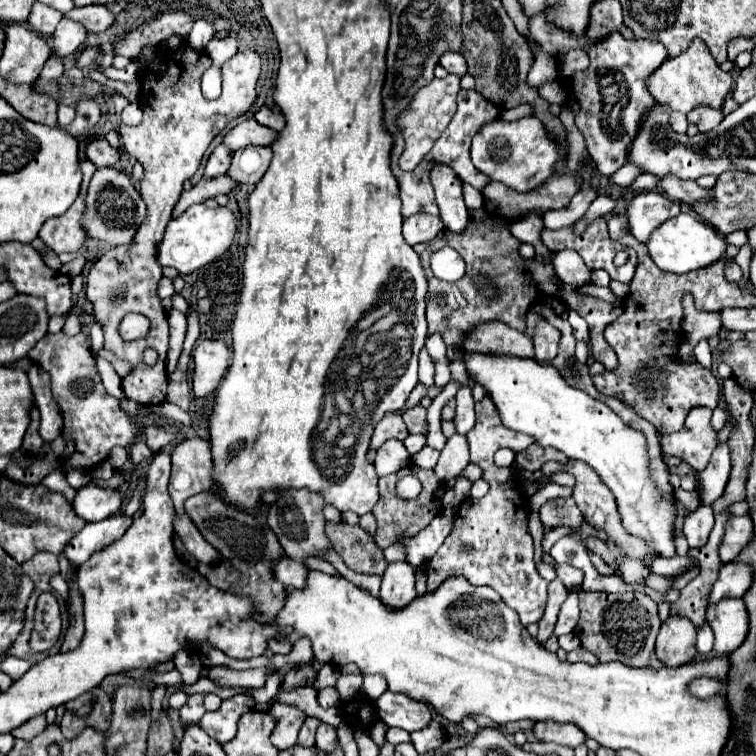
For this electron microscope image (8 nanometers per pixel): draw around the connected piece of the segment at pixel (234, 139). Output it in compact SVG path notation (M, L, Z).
M244 119L224 135L222 145L236 151L246 145L270 145L274 139L276 139L276 131L262 127L254 119Z

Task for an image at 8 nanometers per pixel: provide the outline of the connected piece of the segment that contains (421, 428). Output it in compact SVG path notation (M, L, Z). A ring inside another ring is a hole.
M422 405L404 411L402 419L410 433L426 433L426 409Z

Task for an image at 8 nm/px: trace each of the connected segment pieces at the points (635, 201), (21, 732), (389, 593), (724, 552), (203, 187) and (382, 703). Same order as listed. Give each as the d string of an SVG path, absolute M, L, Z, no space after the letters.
M656 191L638 193L628 201L626 209L630 233L644 243L648 239L648 233L652 233L656 225L664 223L668 217L676 217L680 211L682 211L680 203L664 197L662 193Z
M38 715L36 719L30 719L28 723L22 723L22 725L14 731L14 735L16 735L18 739L32 739L32 737L36 737L38 733L42 733L44 727L46 727L46 717L44 717L44 715Z
M394 561L388 563L384 575L382 575L382 587L380 587L380 599L388 603L388 607L404 607L408 601L416 597L414 589L414 567L406 561Z
M750 515L730 517L726 523L722 543L718 547L718 557L724 563L732 561L732 557L736 557L736 553L740 551L740 545L744 545L744 541L748 541L750 535L752 535L752 517Z
M222 175L222 177L214 177L214 179L200 179L190 191L184 191L180 201L176 203L176 209L174 209L174 217L178 217L180 213L184 213L184 209L188 209L188 205L194 205L194 203L204 203L206 199L210 197L216 197L216 195L222 195L222 193L228 193L236 183L228 177L228 175Z
M386 691L376 699L376 713L388 727L400 727L408 733L424 729L432 721L428 705L400 697L400 693Z

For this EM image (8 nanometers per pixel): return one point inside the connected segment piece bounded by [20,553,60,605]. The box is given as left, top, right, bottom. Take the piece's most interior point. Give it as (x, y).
(42, 567)

